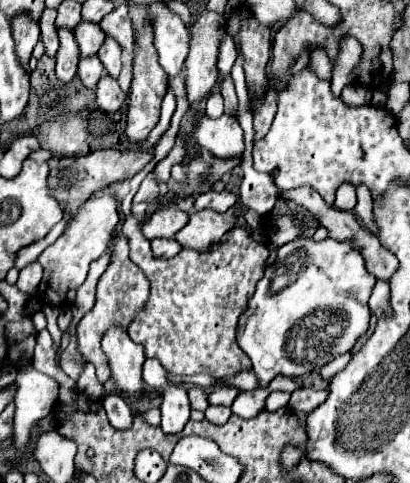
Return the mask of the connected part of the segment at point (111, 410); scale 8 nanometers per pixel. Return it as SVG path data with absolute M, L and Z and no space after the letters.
M119 391L107 393L103 397L103 409L105 409L107 419L113 427L117 427L117 429L129 429L131 427L131 409Z

